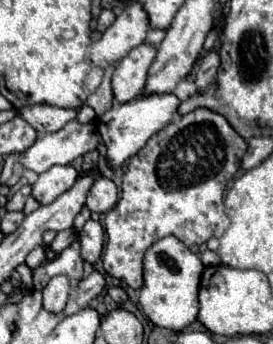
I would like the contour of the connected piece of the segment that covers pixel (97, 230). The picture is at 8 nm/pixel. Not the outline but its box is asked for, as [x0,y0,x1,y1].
[80,221,104,263]

